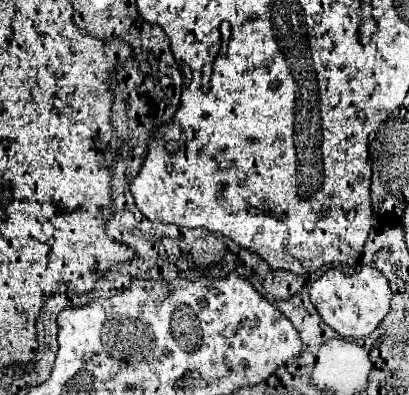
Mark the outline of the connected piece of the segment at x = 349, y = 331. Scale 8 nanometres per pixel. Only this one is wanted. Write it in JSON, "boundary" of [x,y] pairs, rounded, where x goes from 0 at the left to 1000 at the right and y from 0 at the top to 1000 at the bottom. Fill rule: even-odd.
{"boundary":[[[885,673],[870,694],[846,694],[831,678],[797,684],[763,719],[763,765],[807,830],[822,830],[831,851],[885,856],[900,851],[949,795],[958,765],[958,734],[944,699],[910,673]]]}

